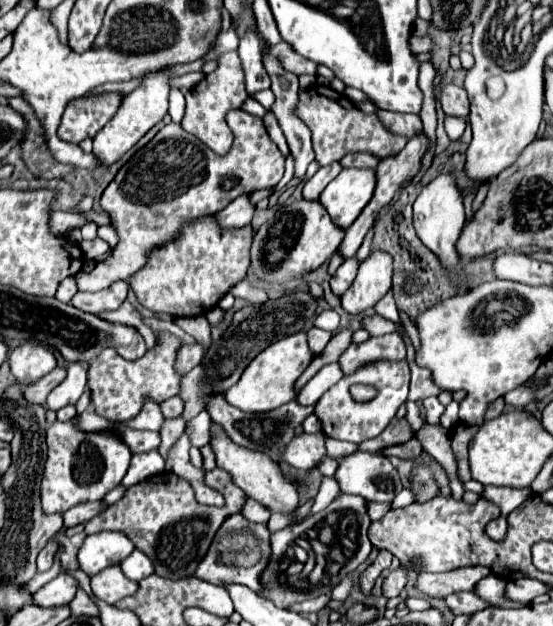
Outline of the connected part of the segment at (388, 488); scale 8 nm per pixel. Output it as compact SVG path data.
M368 452L346 456L336 470L336 480L342 492L374 502L392 502L392 498L402 490L398 470L390 460Z

